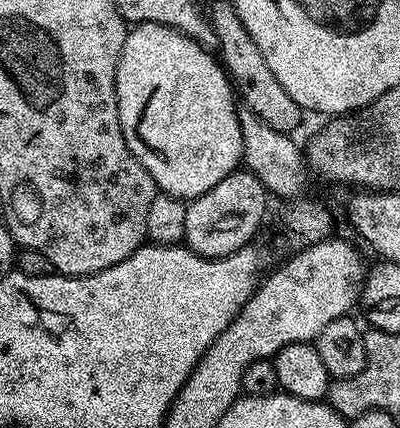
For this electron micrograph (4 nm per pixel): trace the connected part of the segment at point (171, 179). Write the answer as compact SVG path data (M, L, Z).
M138 23L129 30L116 70L118 121L130 153L146 165L150 177L165 195L185 201L214 189L218 181L241 166L244 158L238 121L238 95L223 62L190 35L158 23Z

